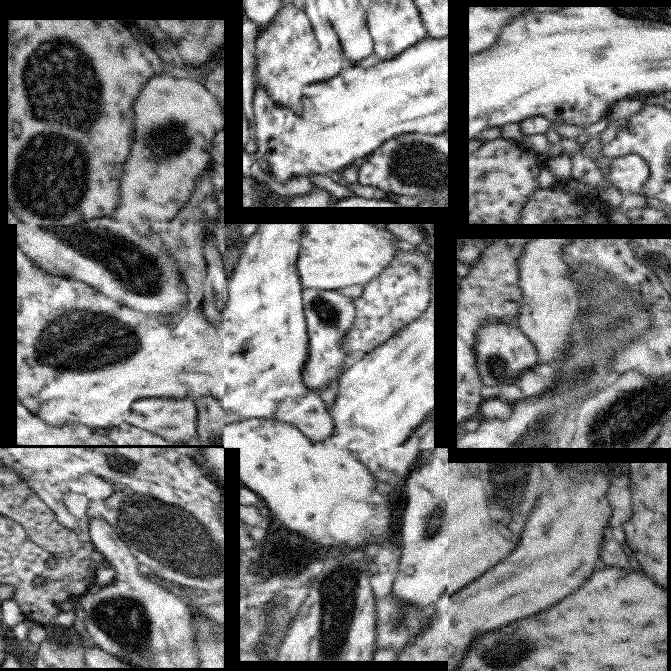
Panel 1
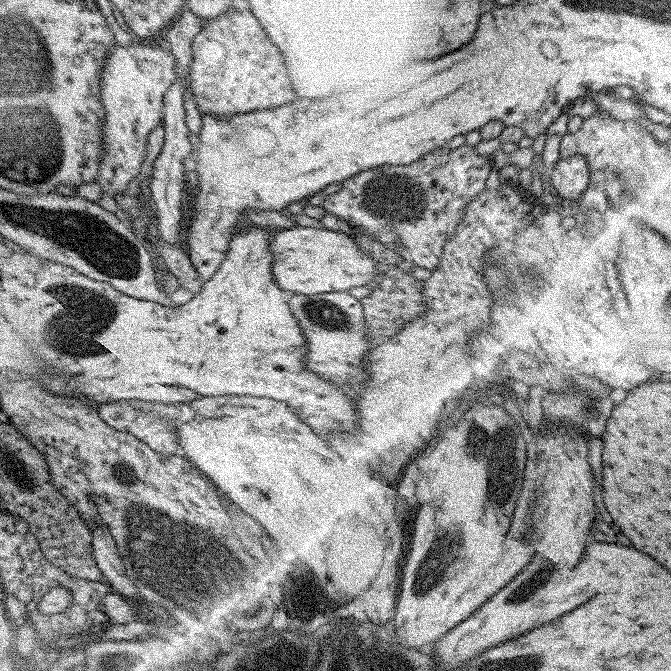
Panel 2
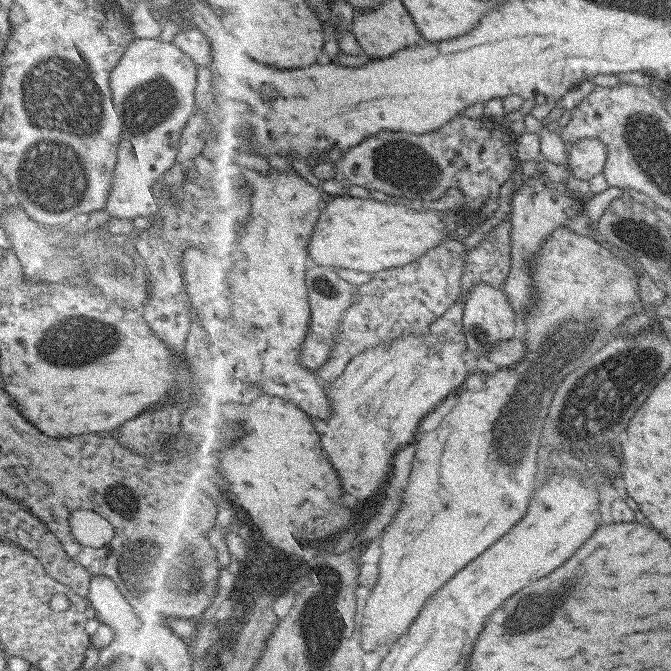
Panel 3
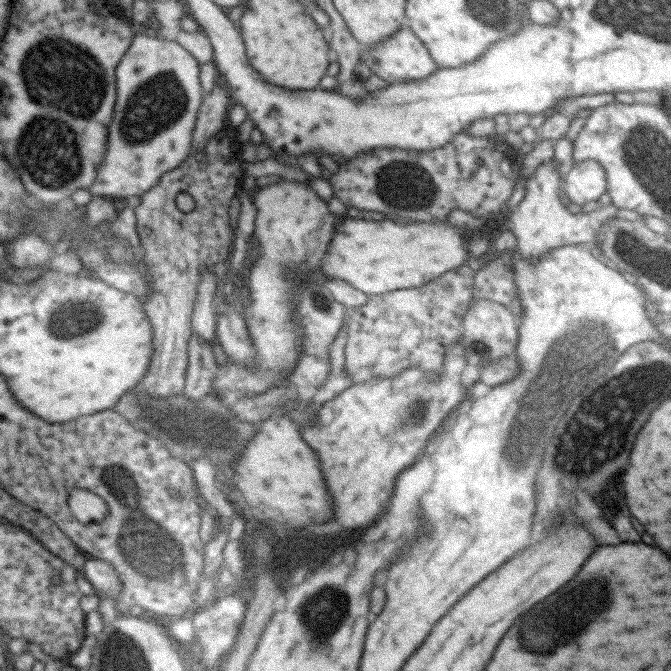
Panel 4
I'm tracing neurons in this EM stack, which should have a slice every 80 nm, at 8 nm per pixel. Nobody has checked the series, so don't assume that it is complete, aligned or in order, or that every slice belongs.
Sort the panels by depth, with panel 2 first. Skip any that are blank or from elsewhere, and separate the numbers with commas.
2, 1, 3, 4

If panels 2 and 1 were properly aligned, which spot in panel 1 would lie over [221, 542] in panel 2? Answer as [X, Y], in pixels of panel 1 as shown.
[200, 515]

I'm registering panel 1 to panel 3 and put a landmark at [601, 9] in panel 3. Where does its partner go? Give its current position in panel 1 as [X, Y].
[640, 24]

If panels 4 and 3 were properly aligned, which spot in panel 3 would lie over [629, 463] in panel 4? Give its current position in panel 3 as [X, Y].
[626, 440]

